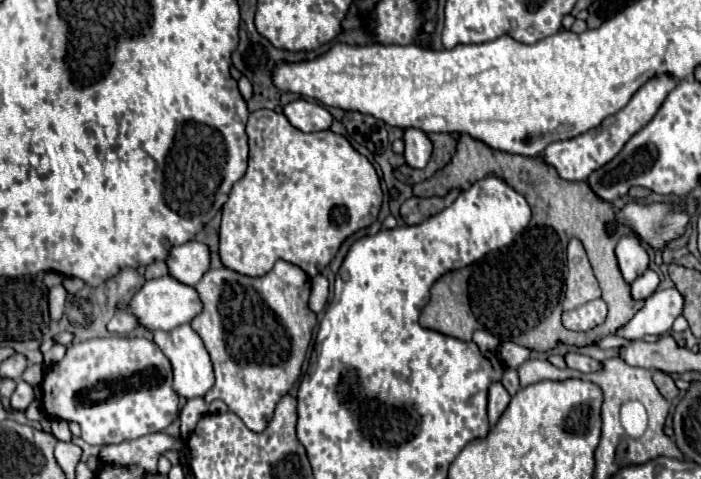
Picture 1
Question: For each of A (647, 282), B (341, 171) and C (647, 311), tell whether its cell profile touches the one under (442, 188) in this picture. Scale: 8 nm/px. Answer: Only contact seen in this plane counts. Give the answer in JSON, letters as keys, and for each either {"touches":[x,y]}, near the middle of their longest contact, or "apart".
{"A":{"touches":[632,296]},"B":"apart","C":{"touches":[630,318]}}

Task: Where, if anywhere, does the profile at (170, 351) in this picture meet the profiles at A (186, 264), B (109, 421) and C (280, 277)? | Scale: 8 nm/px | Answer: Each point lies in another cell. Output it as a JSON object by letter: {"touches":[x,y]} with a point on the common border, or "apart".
{"A":"apart","B":{"touches":[169,364]},"C":{"touches":[208,355]}}

